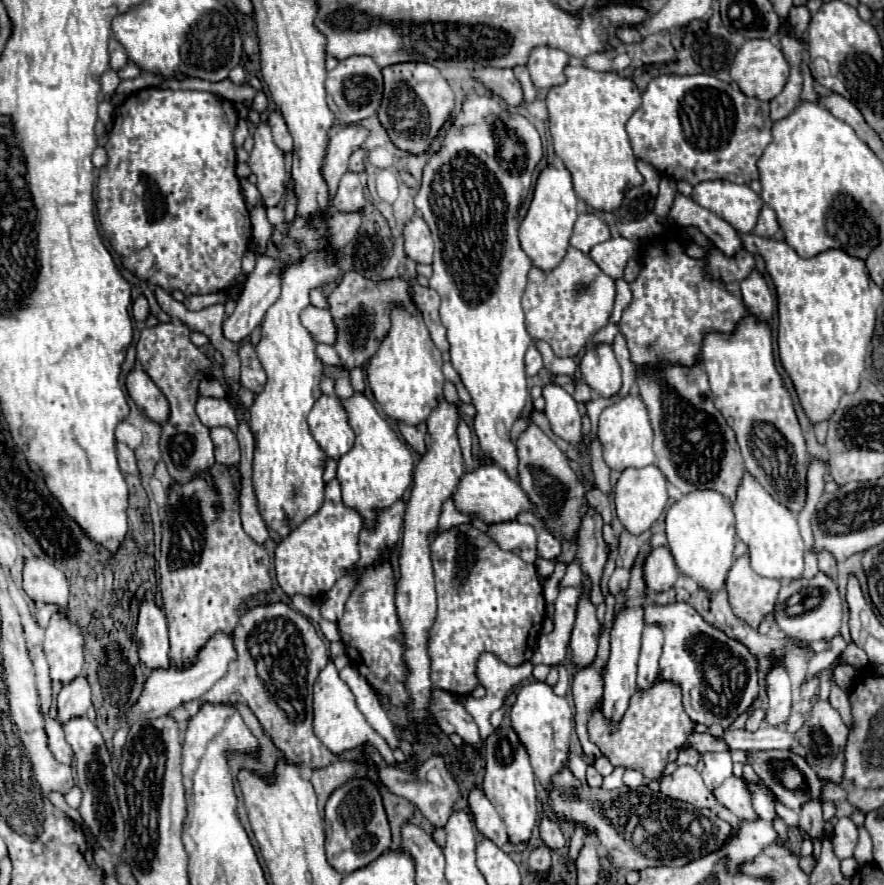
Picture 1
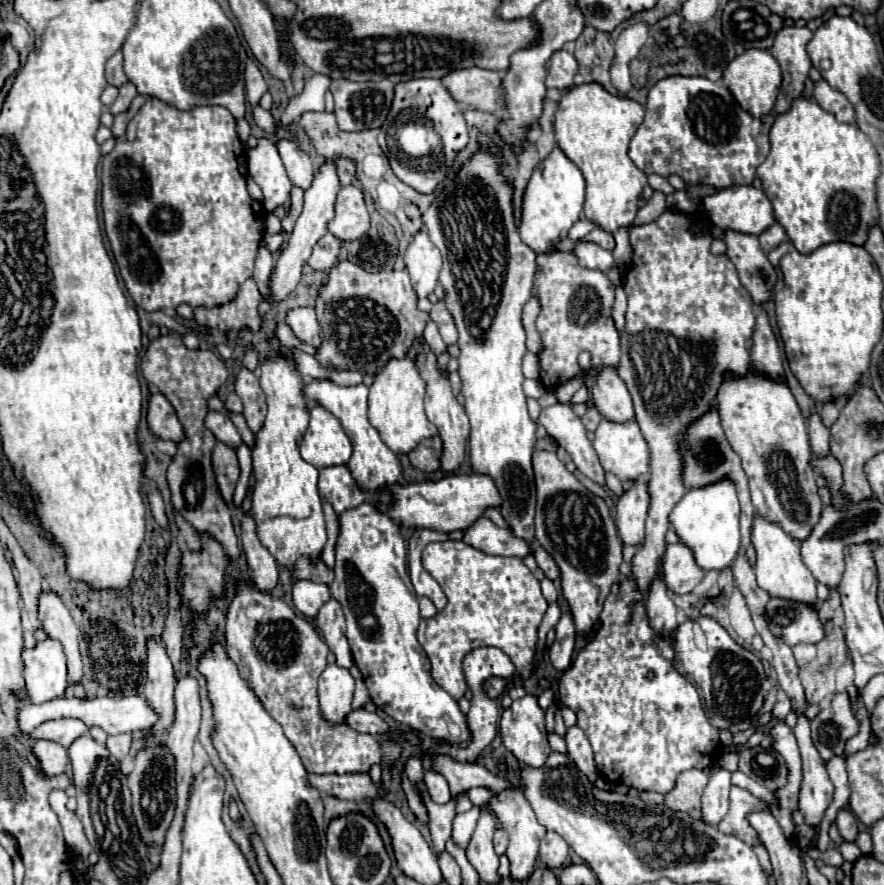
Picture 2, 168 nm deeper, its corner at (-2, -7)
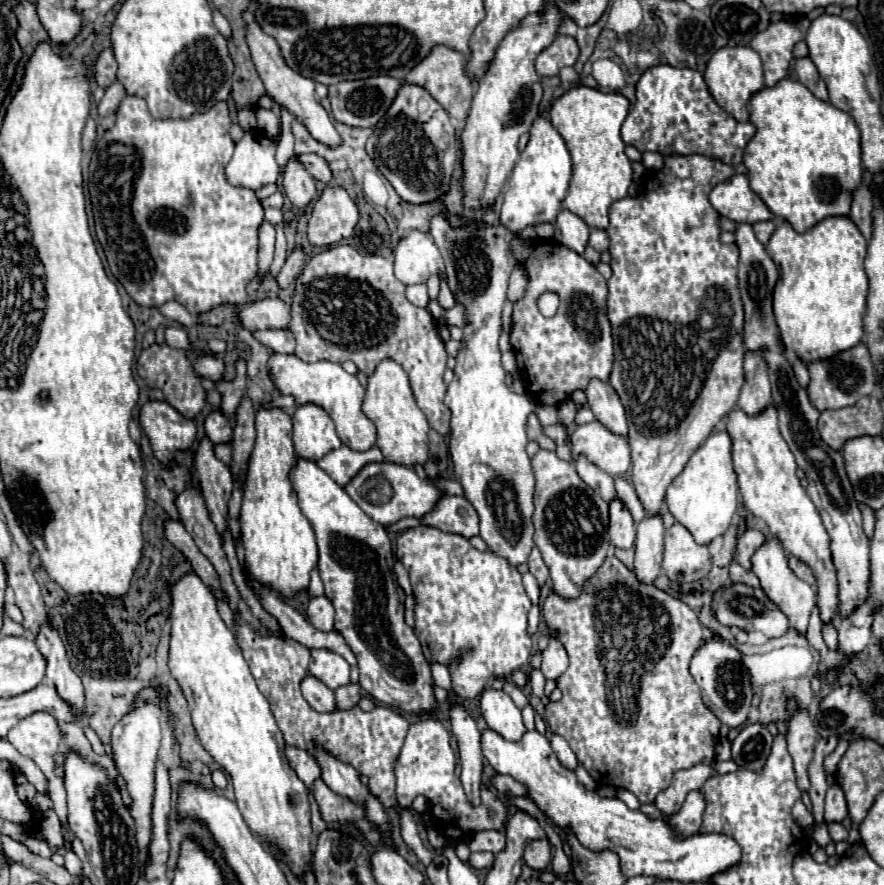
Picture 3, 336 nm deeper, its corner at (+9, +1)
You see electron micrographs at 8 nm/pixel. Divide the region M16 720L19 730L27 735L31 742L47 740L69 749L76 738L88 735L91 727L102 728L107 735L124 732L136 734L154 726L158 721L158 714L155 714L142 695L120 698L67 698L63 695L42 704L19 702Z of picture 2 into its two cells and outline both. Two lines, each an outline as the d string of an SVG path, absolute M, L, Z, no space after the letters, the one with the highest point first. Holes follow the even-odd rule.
M63 695L54 698L54 700L42 702L42 704L18 703L17 726L28 737L43 722L58 718L79 719L90 729L96 726L102 728L107 735L116 735L124 732L136 734L141 730L147 730L158 721L158 714L155 714L155 711L147 704L146 699L142 698L142 695L120 698L67 698Z
M58 718L43 722L29 735L31 742L47 740L57 742L63 748L69 749L76 738L86 736L90 732L86 724L75 718Z

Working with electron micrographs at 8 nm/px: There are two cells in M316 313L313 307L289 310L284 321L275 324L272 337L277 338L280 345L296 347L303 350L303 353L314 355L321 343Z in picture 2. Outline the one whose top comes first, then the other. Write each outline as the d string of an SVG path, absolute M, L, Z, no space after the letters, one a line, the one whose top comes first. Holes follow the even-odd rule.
M313 307L293 308L287 312L284 322L295 337L315 349L320 345L320 327L316 318L317 310Z
M279 321L275 324L272 337L277 338L280 345L296 347L296 349L303 350L303 353L314 355L317 352L317 349L315 349L314 346L309 346L304 342L300 342L300 340L295 337L295 334L293 334L289 326L284 321Z

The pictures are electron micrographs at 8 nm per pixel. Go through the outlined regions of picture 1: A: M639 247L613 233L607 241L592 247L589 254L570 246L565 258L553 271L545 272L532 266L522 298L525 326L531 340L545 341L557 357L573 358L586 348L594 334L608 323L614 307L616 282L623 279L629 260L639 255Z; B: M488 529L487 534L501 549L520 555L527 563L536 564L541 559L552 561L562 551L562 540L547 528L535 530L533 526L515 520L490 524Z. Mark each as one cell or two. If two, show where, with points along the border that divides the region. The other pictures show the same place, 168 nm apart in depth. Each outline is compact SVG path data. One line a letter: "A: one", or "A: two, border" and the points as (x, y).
A: two, border (588, 254), (601, 269), (615, 282)
B: two, border (538, 530), (536, 548), (541, 558)

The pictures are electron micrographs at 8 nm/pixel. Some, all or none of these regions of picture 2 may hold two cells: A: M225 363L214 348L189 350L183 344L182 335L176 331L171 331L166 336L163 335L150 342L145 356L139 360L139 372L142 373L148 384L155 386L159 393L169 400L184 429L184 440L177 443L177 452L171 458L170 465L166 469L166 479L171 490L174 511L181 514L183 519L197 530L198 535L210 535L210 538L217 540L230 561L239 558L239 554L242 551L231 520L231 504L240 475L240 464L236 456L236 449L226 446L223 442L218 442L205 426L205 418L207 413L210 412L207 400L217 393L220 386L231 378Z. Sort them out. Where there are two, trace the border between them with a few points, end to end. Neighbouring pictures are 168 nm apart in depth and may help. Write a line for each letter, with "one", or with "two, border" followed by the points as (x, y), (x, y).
A: two, border (217, 442), (211, 450), (211, 467), (221, 497), (230, 505)

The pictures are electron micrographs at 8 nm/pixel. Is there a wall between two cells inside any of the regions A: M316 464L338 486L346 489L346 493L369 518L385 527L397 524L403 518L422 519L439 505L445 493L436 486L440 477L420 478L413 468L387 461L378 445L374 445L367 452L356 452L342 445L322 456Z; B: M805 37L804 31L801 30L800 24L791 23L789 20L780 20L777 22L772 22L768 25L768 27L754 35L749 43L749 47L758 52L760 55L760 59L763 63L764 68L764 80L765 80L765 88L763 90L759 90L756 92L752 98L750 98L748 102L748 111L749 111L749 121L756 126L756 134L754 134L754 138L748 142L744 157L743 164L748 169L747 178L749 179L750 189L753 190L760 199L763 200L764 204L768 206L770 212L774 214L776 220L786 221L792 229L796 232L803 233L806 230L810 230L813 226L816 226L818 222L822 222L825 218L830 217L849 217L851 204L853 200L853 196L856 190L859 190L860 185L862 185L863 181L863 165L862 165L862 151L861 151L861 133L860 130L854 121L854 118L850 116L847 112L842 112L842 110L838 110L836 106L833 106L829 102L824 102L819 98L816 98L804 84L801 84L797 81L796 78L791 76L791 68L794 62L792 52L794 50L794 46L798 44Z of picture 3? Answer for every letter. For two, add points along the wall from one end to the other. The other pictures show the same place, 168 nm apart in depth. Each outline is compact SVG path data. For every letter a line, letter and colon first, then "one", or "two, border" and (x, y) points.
A: two, border (385, 461), (367, 463), (343, 487)
B: two, border (790, 76), (778, 81), (772, 87), (765, 87)

